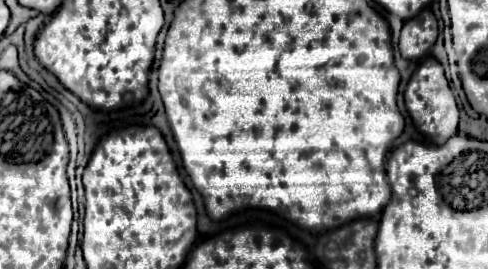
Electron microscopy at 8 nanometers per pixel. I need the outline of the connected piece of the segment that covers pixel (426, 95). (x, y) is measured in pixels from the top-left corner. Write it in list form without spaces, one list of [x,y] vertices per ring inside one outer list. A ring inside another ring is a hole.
[[[425,58],[425,62],[419,66],[419,70],[411,76],[407,90],[405,90],[405,106],[417,126],[419,132],[427,134],[435,144],[447,142],[447,138],[457,134],[457,122],[459,122],[459,108],[455,102],[455,96],[449,88],[449,82],[445,78],[443,66],[435,58]]]

